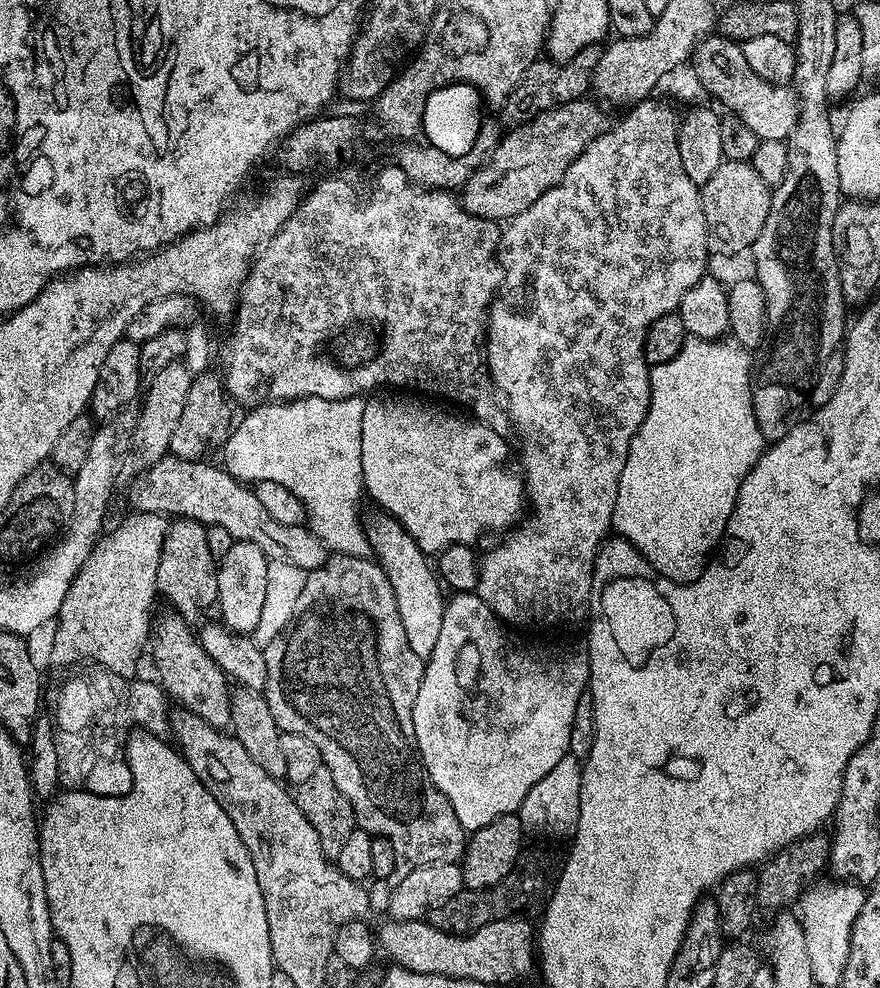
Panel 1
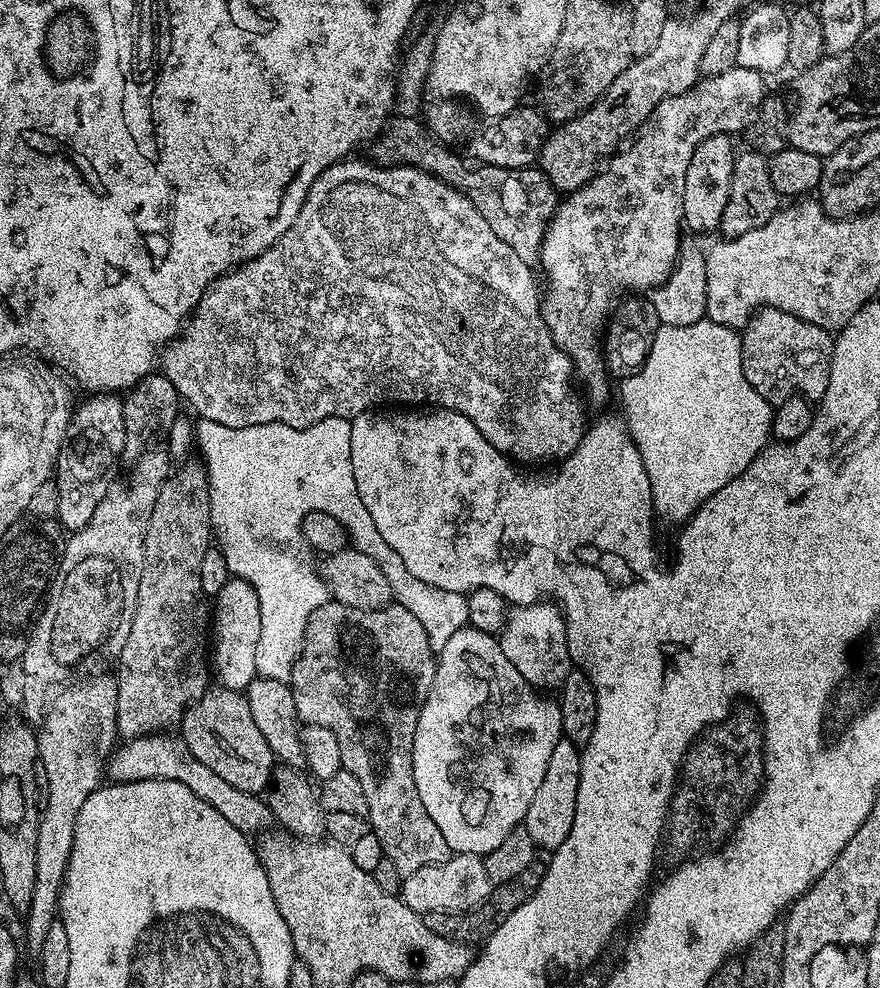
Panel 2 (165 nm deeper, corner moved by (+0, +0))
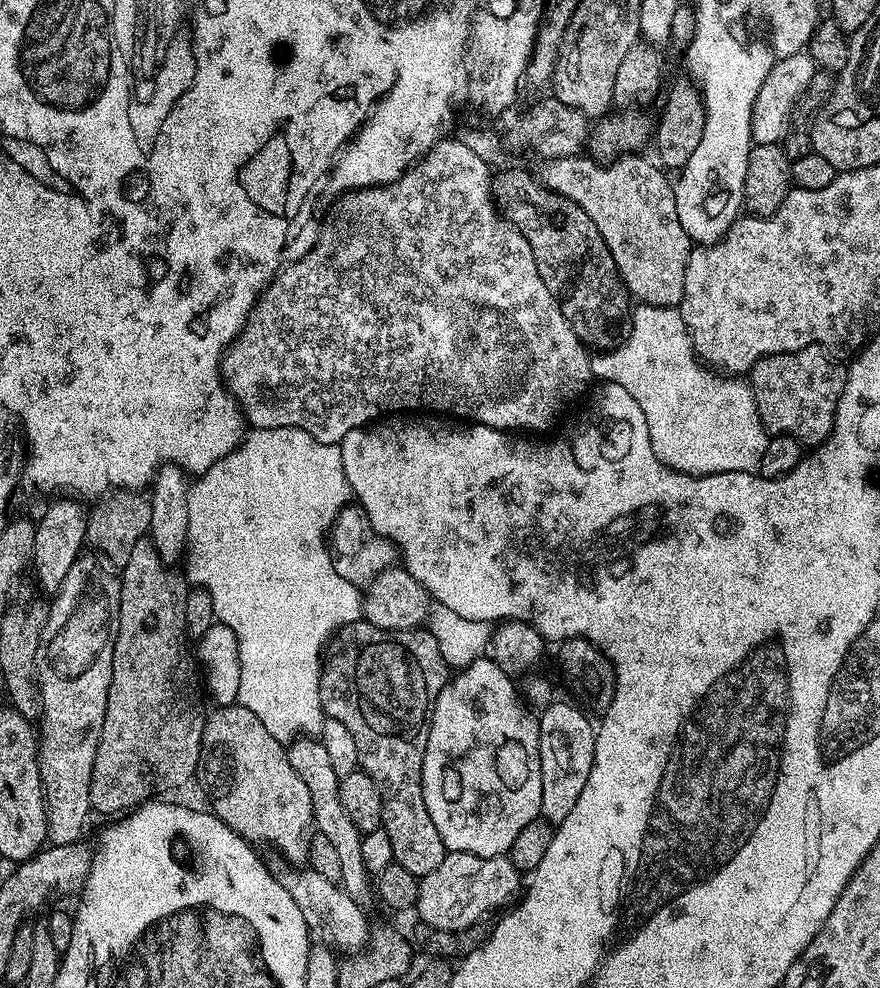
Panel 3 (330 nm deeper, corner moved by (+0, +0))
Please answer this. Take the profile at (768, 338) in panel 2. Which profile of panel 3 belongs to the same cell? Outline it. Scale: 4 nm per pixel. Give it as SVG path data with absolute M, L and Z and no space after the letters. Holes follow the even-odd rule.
M811 344L800 351L768 355L755 363L748 381L769 433L793 436L812 448L828 439L848 377L847 367L831 356L820 344Z

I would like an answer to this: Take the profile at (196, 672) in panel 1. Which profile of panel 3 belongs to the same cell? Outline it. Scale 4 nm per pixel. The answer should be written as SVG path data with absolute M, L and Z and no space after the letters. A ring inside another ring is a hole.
M241 704L217 707L214 712L204 722L202 750L195 774L195 779L198 784L200 780L212 803L209 804L211 811L249 844L269 844L289 860L289 865L303 865L308 858L308 841L314 832L310 790L306 790L306 782L302 782L294 766L290 766L287 747L276 740L274 734L270 734L270 730L266 730L266 726L262 726L262 722L258 722L258 718L254 718L254 714L250 714L250 710Z

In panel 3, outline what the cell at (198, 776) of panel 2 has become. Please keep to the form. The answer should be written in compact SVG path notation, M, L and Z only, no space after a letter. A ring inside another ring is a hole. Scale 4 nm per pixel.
M290 868L279 875L280 884L298 905L302 918L306 921L309 935L317 942L346 954L356 954L367 947L372 926L364 914L365 909L352 898L339 884L333 884L328 878L309 868Z

